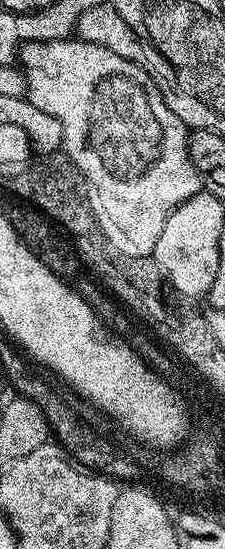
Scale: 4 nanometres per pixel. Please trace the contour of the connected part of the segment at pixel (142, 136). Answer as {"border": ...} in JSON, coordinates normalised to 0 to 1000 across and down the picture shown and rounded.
{"border":[[[320,67],[311,71],[240,71],[196,78],[116,80],[89,91],[76,107],[89,117],[102,113],[93,128],[111,146],[111,177],[133,188],[164,191],[164,199],[200,199],[200,206],[236,206],[236,213],[253,213],[253,220],[271,220],[271,235],[280,237],[276,273],[298,279],[316,293],[333,297],[338,306],[387,326],[400,341],[391,359],[409,370],[418,412],[458,419],[453,434],[493,439],[516,459],[578,472],[684,466],[698,432],[716,432],[716,417],[733,417],[733,403],[751,395],[751,388],[769,388],[769,381],[787,381],[809,370],[840,366],[840,359],[858,359],[893,346],[884,317],[849,291],[849,281],[831,277],[836,233],[818,231],[796,215],[778,211],[769,199],[751,199],[751,191],[733,191],[720,169],[698,162],[698,155],[671,146],[649,126],[520,97],[502,97],[502,89],[467,89],[427,78],[382,78],[373,71]]]}

